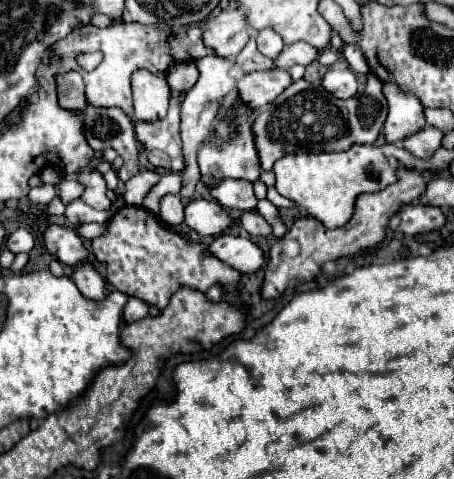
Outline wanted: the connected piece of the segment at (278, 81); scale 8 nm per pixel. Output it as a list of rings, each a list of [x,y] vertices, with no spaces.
[[[274,68],[266,72],[250,72],[238,80],[236,98],[246,102],[250,110],[260,110],[262,106],[274,102],[292,84],[292,78],[286,70]]]

